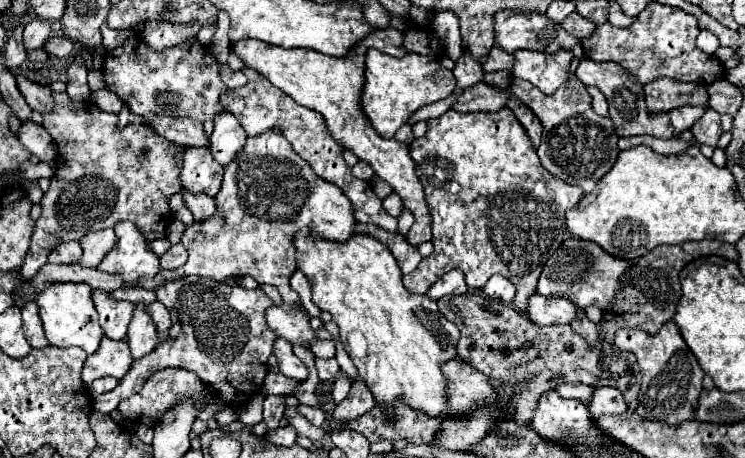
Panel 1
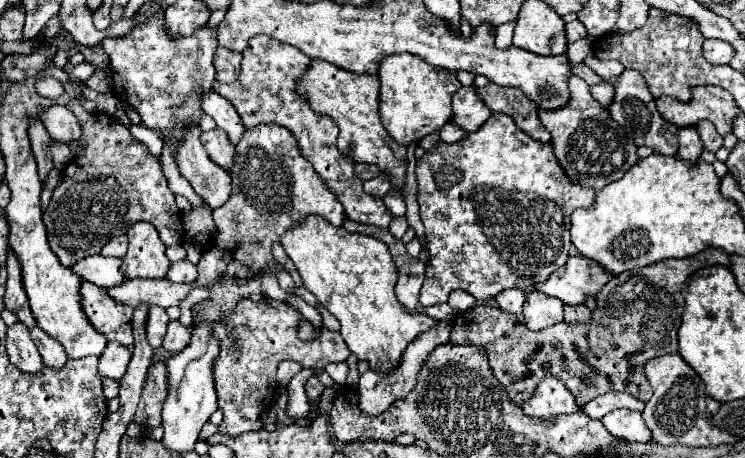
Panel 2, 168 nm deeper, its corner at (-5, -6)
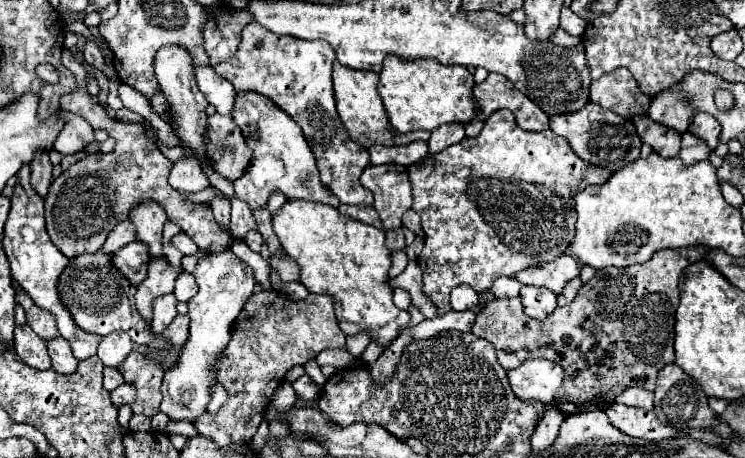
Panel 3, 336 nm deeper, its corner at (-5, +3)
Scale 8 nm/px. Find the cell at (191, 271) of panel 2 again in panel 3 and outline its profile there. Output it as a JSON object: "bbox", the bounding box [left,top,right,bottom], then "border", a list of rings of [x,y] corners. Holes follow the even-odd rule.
{"bbox":[175,270,197,302],"border":[[[181,270],[177,282],[175,282],[175,296],[179,302],[187,302],[189,298],[193,298],[197,294],[197,282],[193,278],[193,274]]]}

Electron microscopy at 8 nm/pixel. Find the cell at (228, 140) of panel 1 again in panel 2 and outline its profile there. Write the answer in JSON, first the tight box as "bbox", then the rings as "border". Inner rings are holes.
{"bbox":[201,91,245,145],"border":[[[207,91],[201,97],[201,109],[215,119],[215,123],[217,123],[219,129],[227,131],[227,135],[229,135],[229,139],[231,139],[233,145],[239,143],[245,127],[243,127],[243,123],[239,119],[239,113],[235,111],[235,107],[227,99],[223,99],[215,91]]]}

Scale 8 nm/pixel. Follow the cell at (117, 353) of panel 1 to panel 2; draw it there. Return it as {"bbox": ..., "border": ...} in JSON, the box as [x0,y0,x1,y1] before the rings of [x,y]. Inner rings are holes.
{"bbox":[99,341,131,381],"border":[[[109,341],[107,349],[99,357],[101,377],[109,377],[109,379],[119,381],[127,371],[129,359],[131,359],[131,349],[129,347],[125,347],[121,343],[115,343],[115,341]]]}

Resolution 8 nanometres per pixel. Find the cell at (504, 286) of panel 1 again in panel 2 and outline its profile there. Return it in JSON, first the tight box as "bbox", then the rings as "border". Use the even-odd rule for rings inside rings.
{"bbox":[495,289,525,313],"border":[[[505,289],[495,297],[495,301],[507,313],[521,313],[525,303],[525,293],[519,289]]]}

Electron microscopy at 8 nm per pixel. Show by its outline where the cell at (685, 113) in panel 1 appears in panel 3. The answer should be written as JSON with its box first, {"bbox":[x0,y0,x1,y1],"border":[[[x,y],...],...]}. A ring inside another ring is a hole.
{"bbox":[679,130,711,164],"border":[[[689,130],[683,132],[683,142],[681,142],[679,158],[685,164],[695,164],[699,160],[705,160],[709,156],[709,152],[711,152],[711,148],[701,138],[697,138],[695,134],[691,134]]]}

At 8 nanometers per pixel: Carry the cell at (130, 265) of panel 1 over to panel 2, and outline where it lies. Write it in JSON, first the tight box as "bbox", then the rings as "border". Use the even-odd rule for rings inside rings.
{"bbox":[121,223,171,279],"border":[[[133,223],[127,231],[129,251],[123,257],[121,271],[129,277],[143,279],[163,279],[171,267],[165,255],[165,245],[161,243],[157,229],[151,223]]]}

